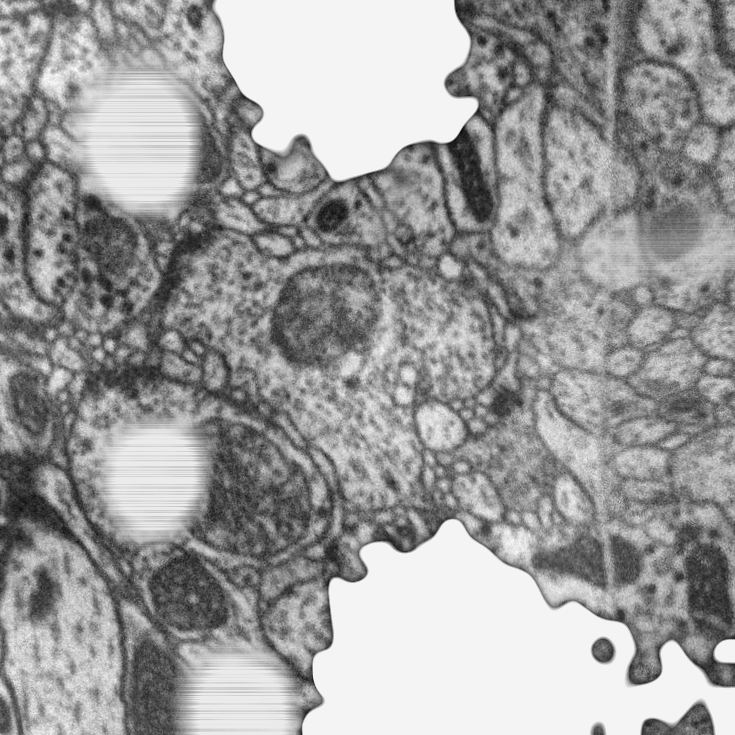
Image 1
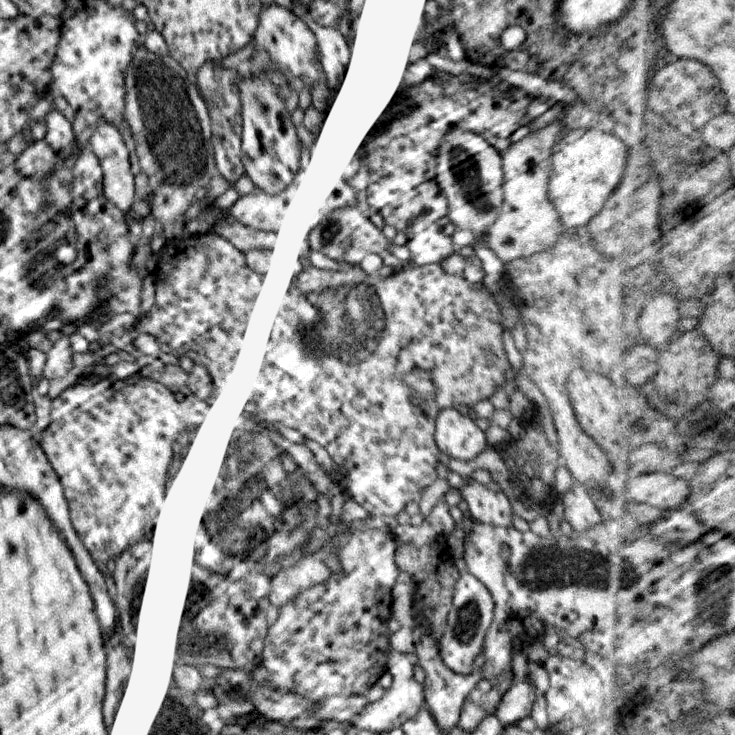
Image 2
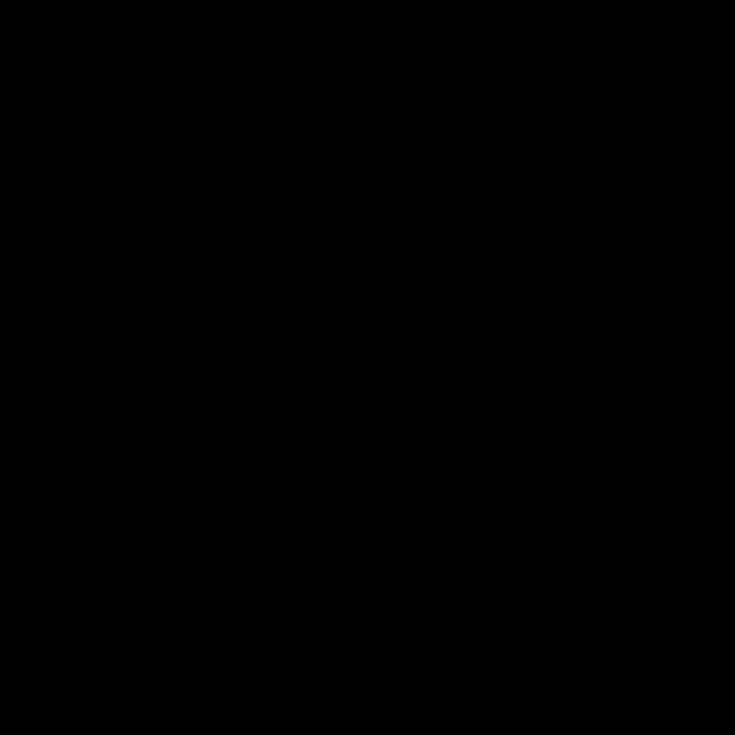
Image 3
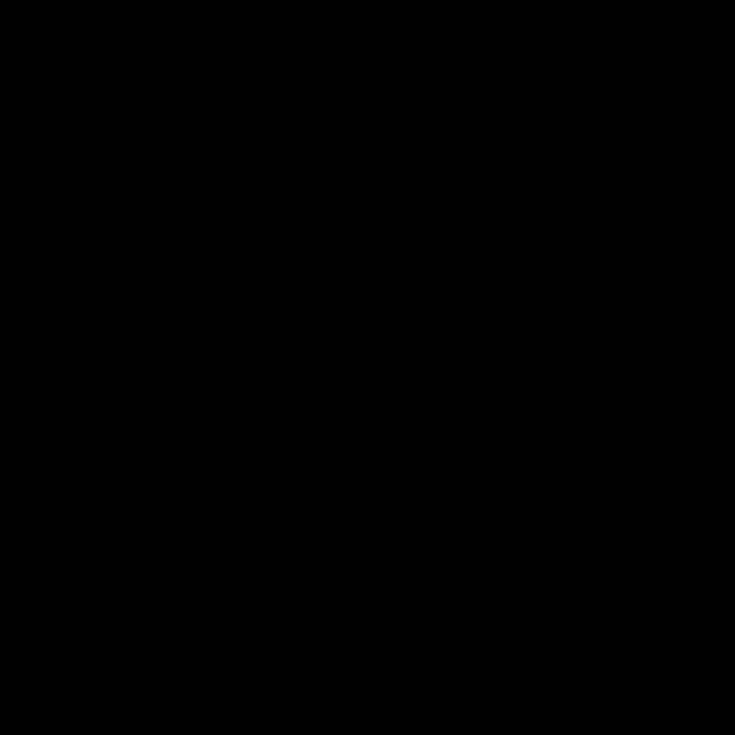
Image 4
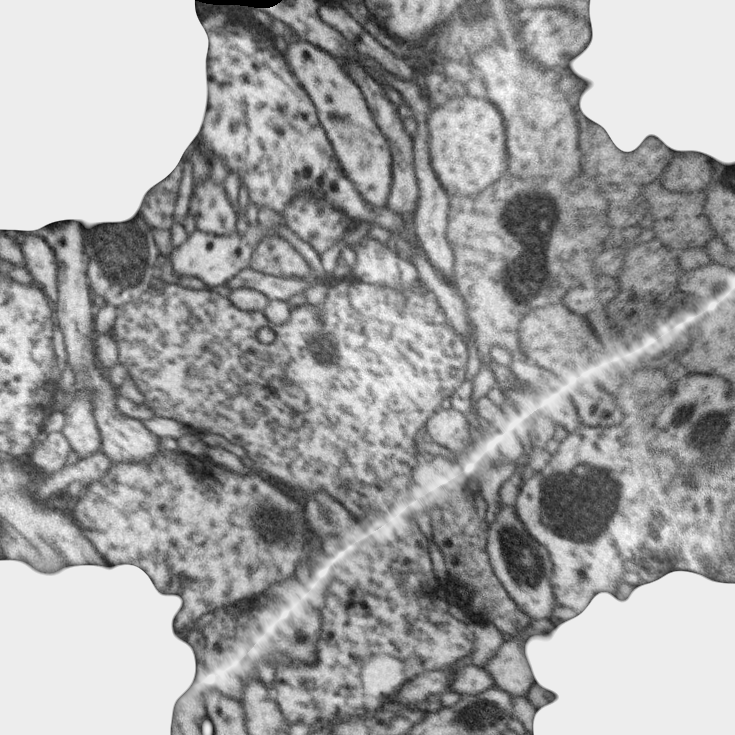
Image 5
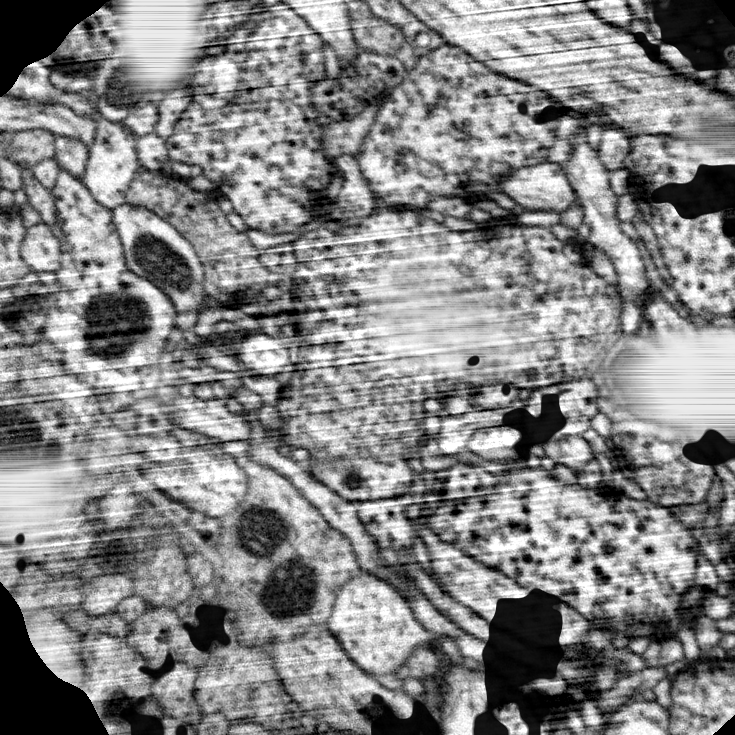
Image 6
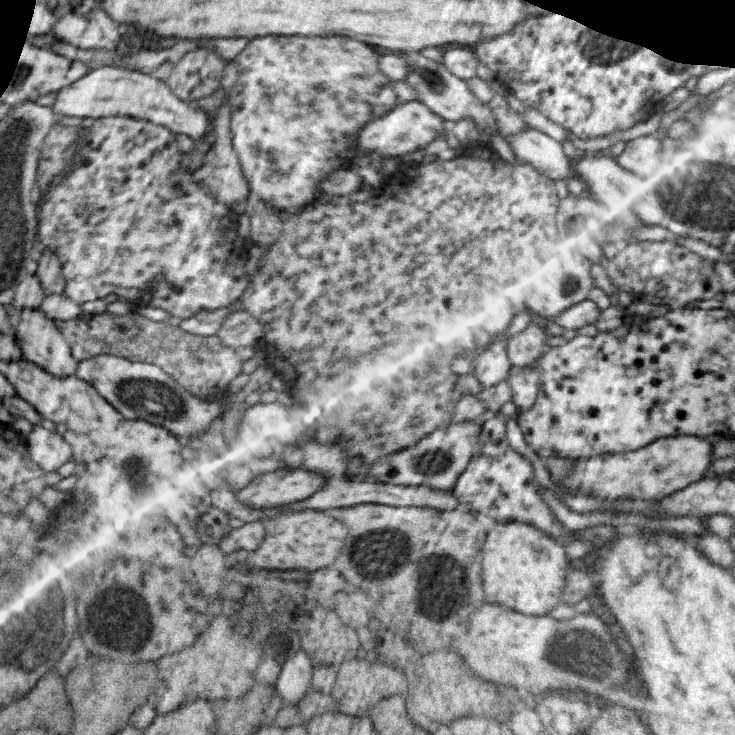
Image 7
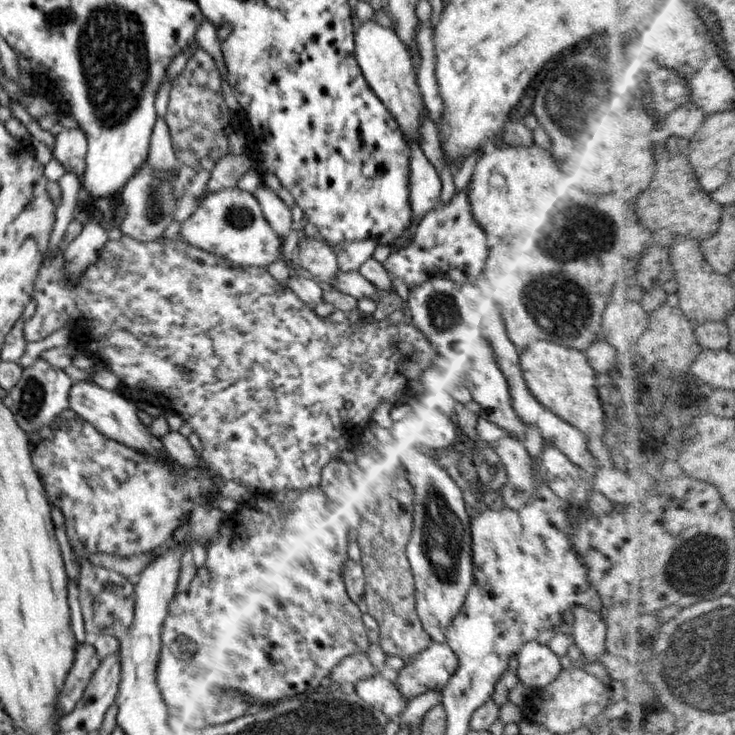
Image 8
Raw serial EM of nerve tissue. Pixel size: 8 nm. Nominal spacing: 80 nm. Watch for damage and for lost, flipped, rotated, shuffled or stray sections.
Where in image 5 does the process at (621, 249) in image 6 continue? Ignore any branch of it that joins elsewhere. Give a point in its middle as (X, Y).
(81, 429)

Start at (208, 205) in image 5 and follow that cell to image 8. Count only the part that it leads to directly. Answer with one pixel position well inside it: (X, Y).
(279, 215)

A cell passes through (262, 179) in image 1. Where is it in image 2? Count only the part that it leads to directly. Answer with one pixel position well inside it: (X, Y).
(220, 90)

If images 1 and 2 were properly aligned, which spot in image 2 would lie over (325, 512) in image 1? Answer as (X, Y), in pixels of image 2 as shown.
(344, 518)

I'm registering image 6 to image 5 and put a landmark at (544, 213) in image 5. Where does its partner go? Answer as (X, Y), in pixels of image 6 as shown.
(272, 596)

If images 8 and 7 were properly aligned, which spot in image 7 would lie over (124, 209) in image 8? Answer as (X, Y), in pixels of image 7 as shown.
(584, 198)

